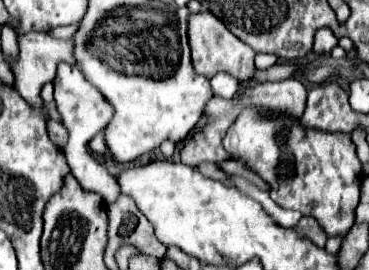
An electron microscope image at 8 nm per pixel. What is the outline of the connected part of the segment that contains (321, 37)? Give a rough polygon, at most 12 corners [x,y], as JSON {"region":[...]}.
{"region":[[322,28],[314,38],[314,52],[330,52],[338,38],[330,28]]}

